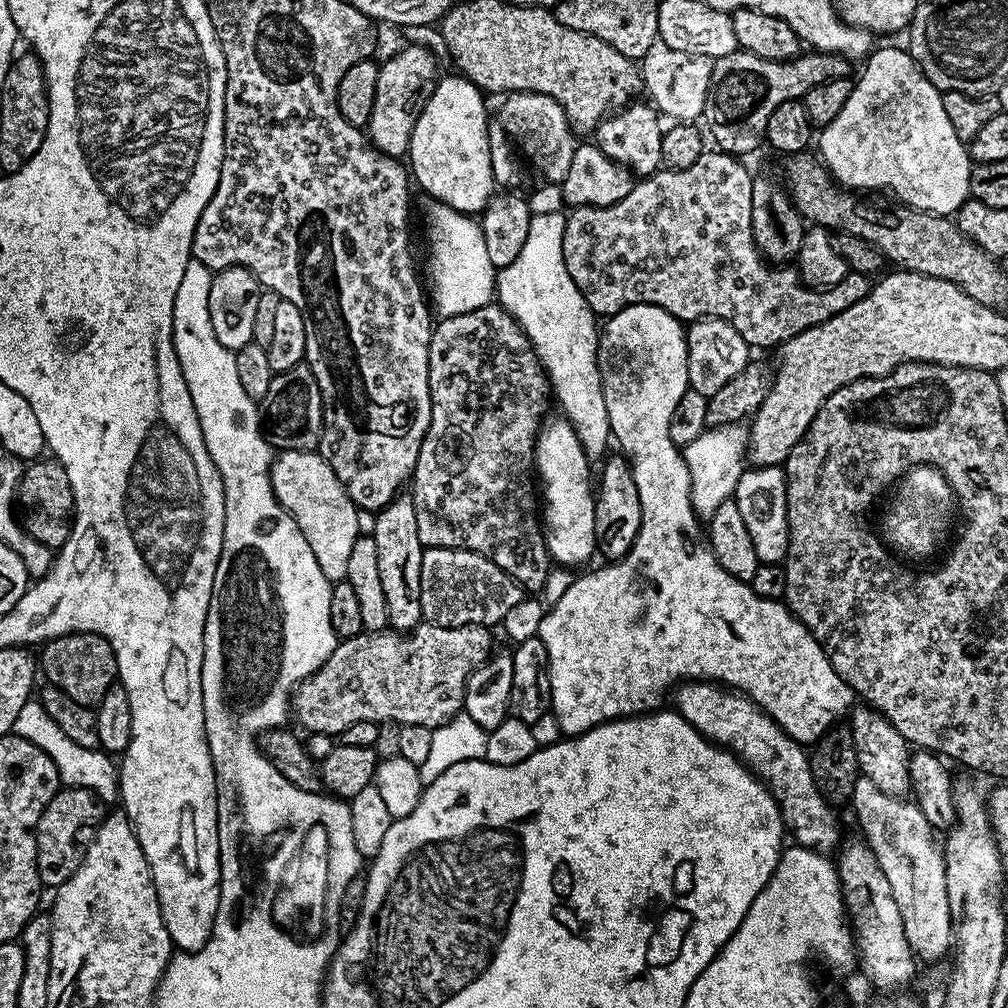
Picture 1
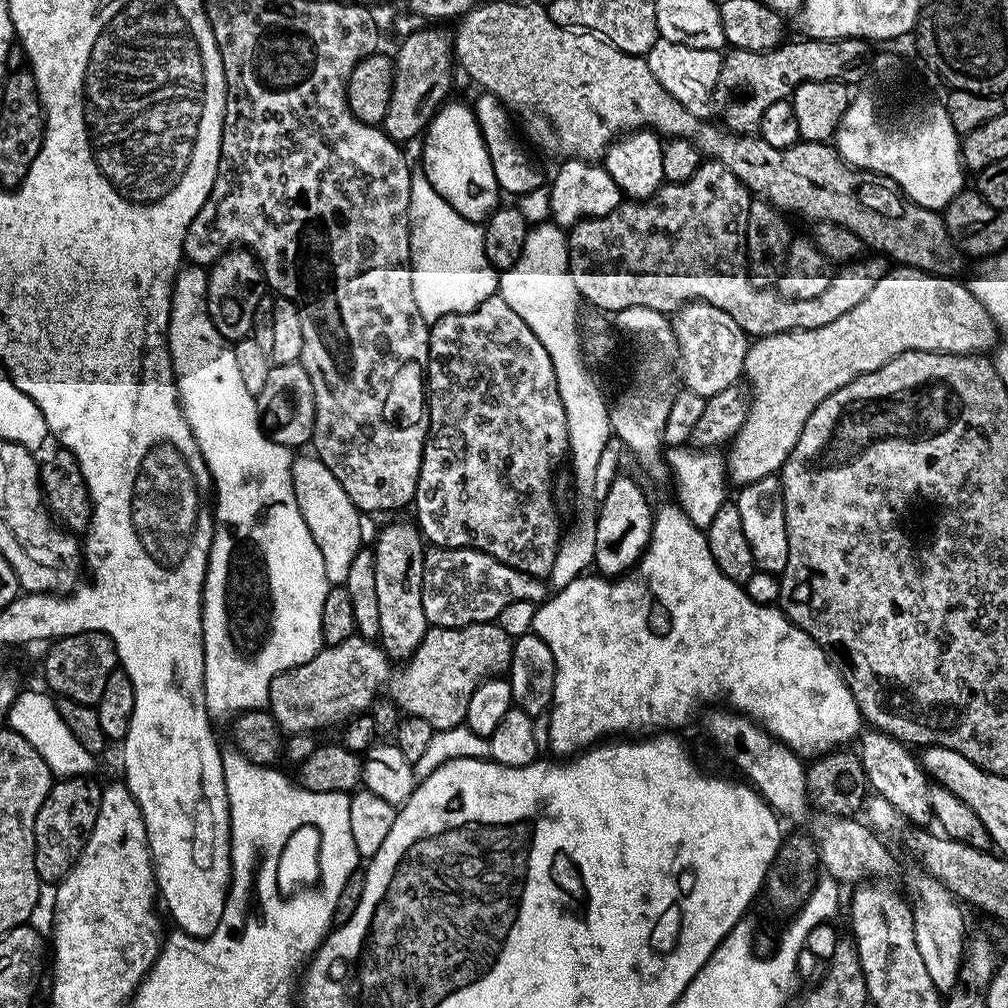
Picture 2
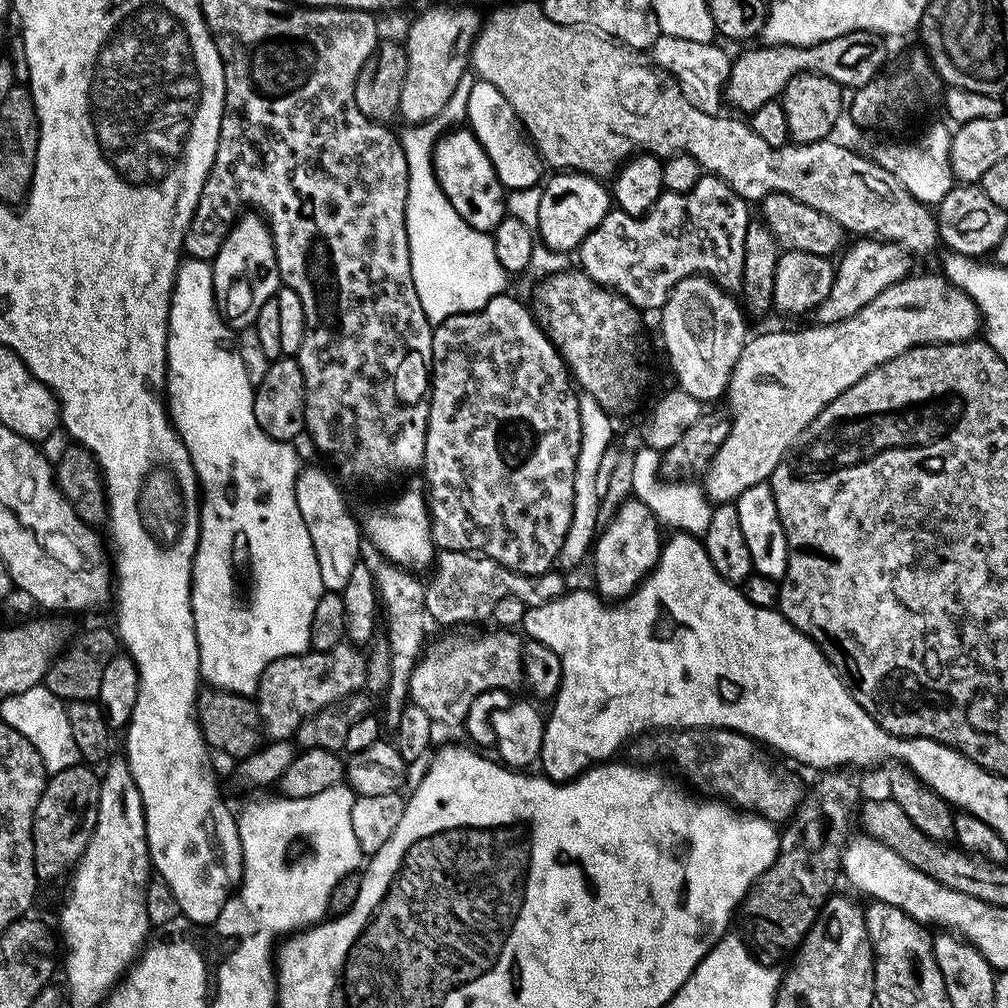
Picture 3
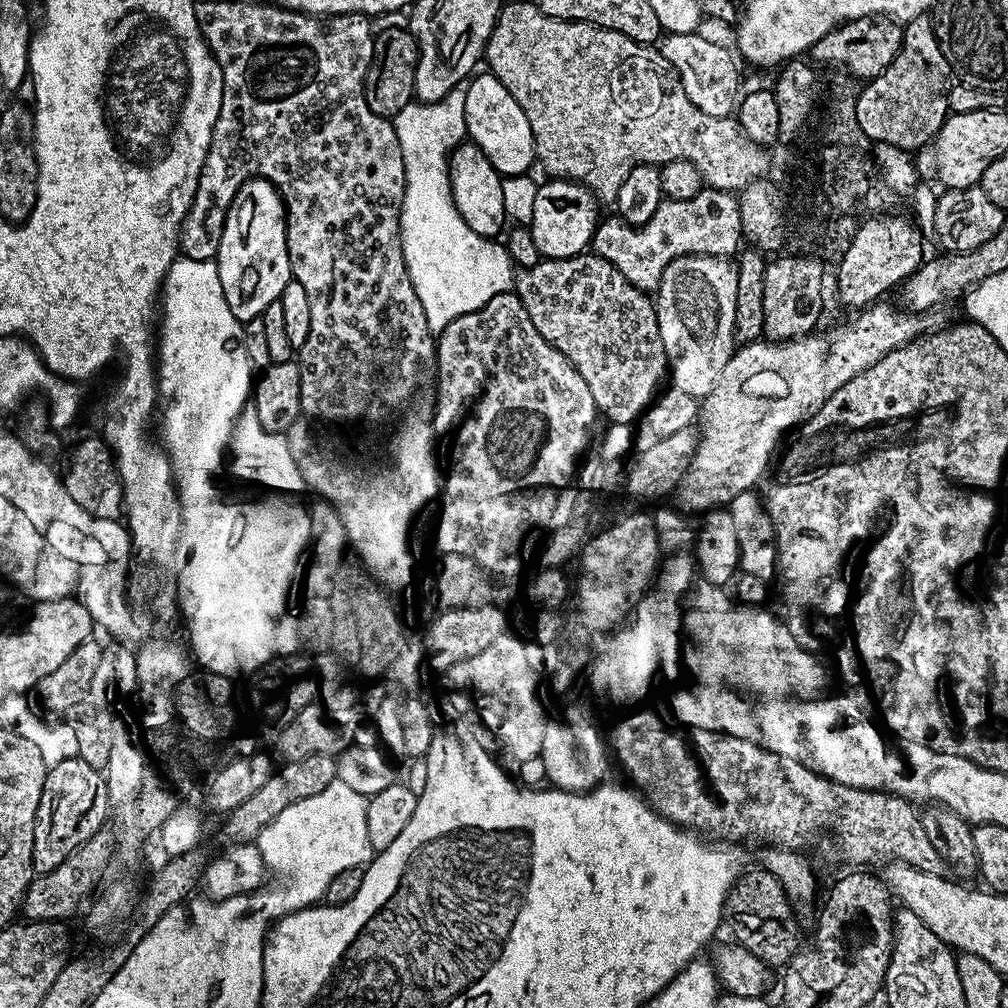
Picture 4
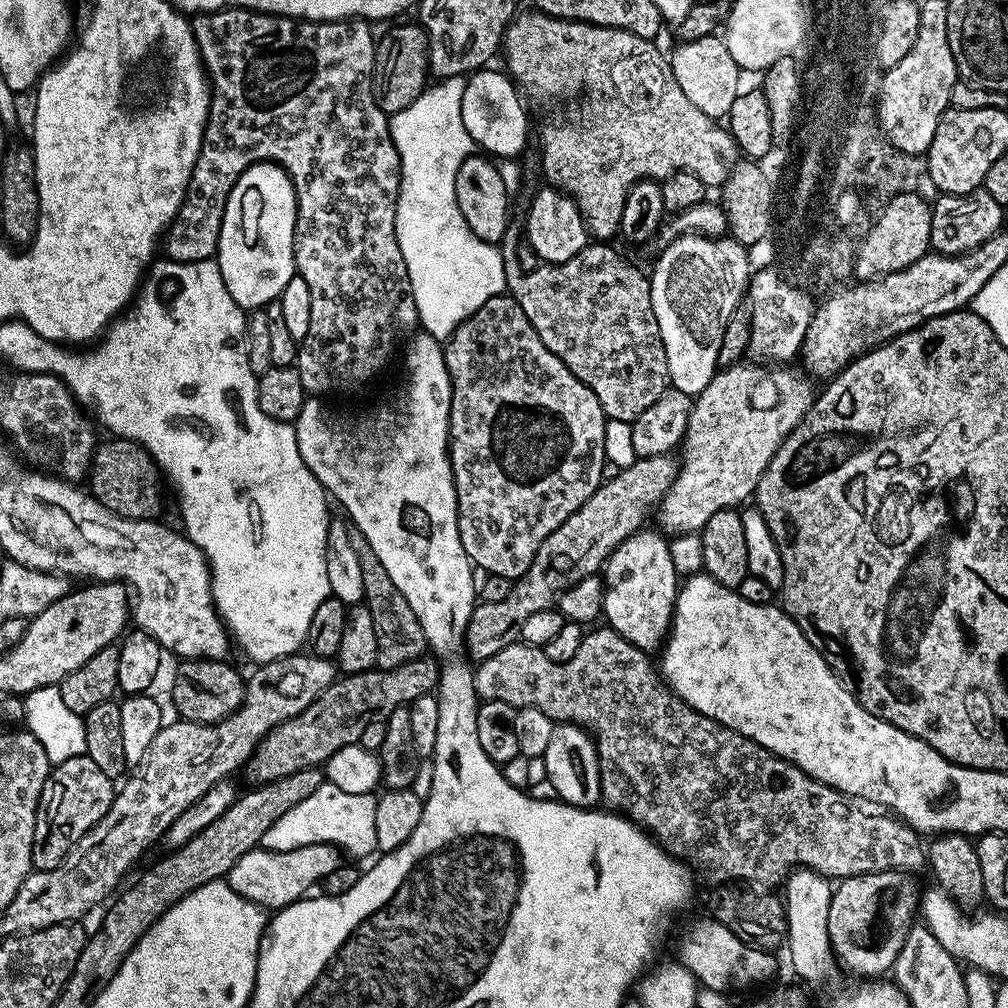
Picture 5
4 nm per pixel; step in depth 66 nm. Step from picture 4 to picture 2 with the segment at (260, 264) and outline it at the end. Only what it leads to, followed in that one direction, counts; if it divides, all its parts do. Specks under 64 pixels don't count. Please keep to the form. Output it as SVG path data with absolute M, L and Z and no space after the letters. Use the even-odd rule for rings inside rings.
M233 250L211 265L208 272L208 313L218 330L218 334L222 334L225 340L229 342L243 340L245 336L249 335L254 322L254 314L258 310L260 300L265 294L266 281L264 279L264 269L251 251Z

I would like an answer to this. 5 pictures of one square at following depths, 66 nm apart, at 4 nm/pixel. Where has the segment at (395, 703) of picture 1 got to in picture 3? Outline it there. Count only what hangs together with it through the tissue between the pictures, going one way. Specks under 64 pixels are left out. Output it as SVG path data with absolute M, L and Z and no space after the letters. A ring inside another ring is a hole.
M495 630L480 636L477 640L468 640L465 644L436 644L427 649L416 663L416 669L408 683L408 695L411 703L422 706L426 714L430 714L433 725L445 724L448 728L460 728L464 717L470 710L470 702L478 698L483 692L493 692L499 688L513 690L521 686L524 680L523 672L523 648L521 637L512 630ZM341 642L325 652L304 652L301 656L278 658L262 670L254 693L260 707L263 731L269 741L292 740L298 726L318 710L361 691L368 683L368 662L357 645Z

